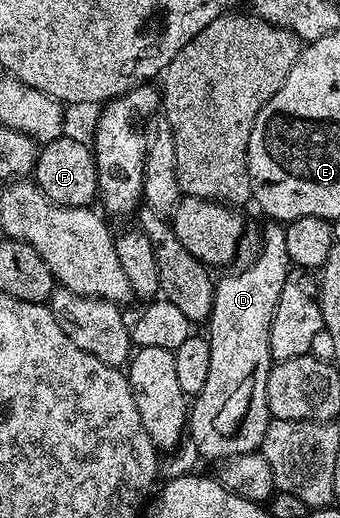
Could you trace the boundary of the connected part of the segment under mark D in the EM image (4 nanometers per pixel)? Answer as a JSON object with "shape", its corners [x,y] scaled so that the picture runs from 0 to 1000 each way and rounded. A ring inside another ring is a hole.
{"shape":[[[821,432],[785,434],[797,436],[774,444],[774,477],[765,479],[762,492],[718,521],[703,521],[694,529],[668,529],[656,539],[647,535],[635,542],[626,602],[606,631],[612,637],[603,637],[618,680],[612,732],[565,774],[550,826],[556,849],[562,846],[582,873],[615,888],[638,888],[635,892],[759,871],[774,859],[797,809],[782,763],[788,726],[803,705],[791,672],[791,633],[803,625],[815,579],[826,579],[826,556],[838,556],[856,504],[850,486],[838,486],[835,438]]]}

